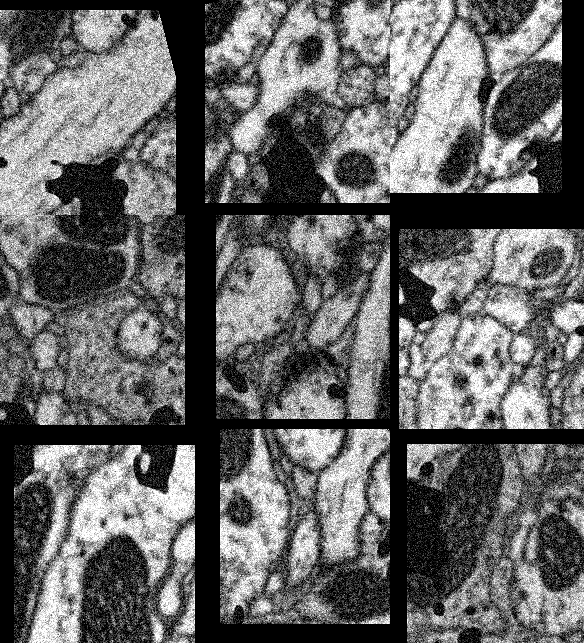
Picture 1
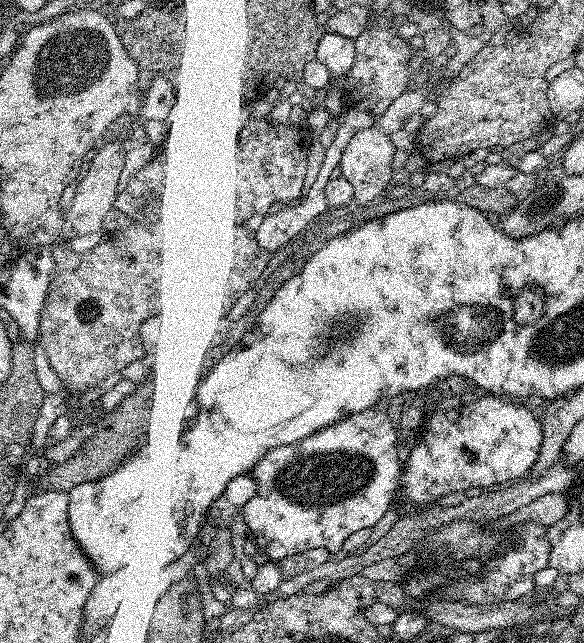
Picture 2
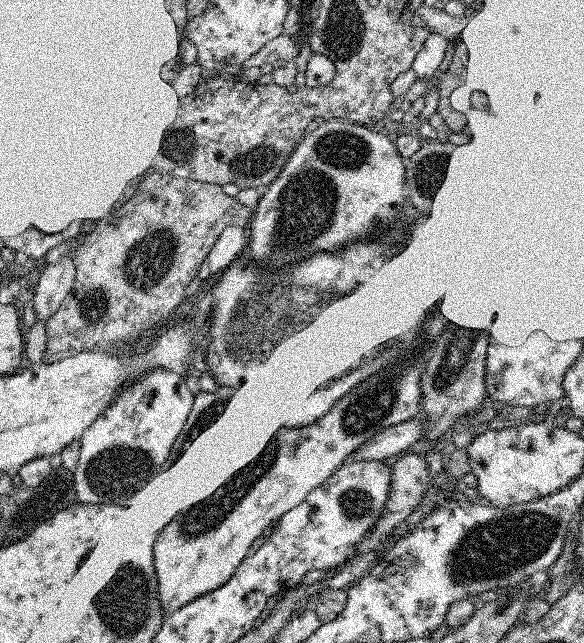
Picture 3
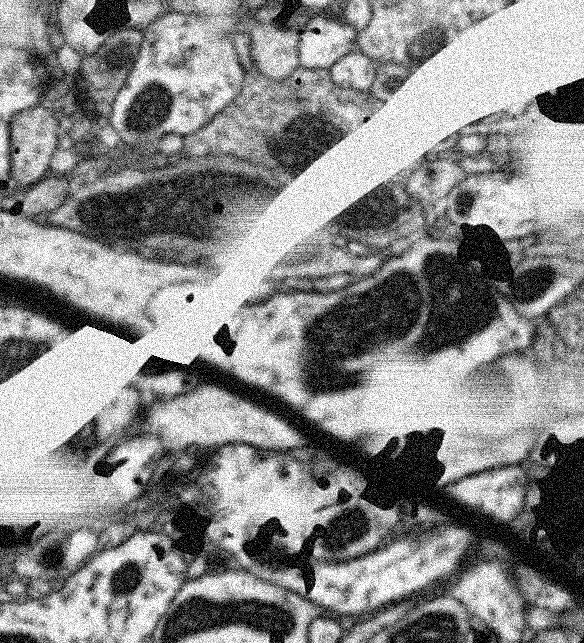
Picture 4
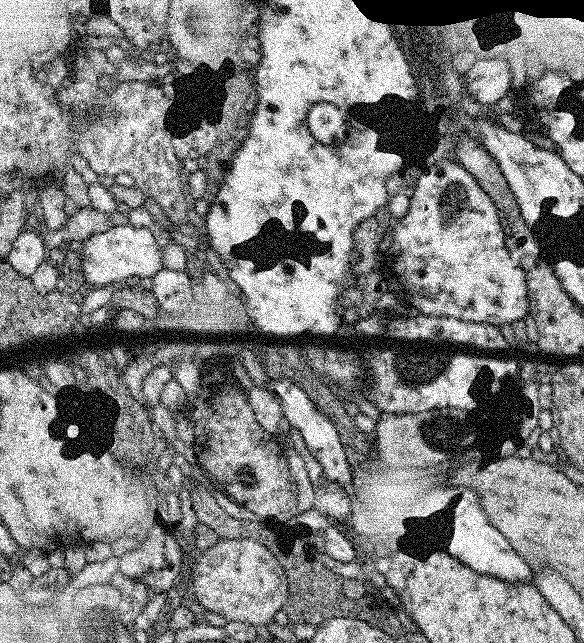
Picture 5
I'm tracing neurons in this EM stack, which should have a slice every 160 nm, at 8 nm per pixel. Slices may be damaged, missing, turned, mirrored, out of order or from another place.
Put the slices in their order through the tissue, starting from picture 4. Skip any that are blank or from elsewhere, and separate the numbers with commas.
4, 1, 3, 2, 5

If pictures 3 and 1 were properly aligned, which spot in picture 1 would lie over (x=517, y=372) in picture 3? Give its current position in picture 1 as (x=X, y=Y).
(x=310, y=371)

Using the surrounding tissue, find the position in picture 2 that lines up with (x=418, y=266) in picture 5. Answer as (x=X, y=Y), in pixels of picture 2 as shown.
(x=437, y=426)

